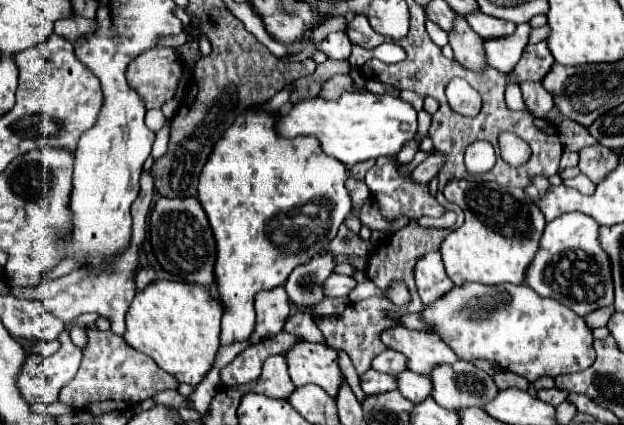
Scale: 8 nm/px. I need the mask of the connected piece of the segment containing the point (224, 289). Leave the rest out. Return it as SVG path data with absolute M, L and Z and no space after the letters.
M248 107L236 115L232 127L228 127L228 131L216 141L216 147L198 179L198 199L210 219L218 247L214 269L224 305L222 345L242 341L252 335L256 327L254 295L262 289L282 285L294 267L308 263L308 259L324 251L352 209L352 197L344 187L348 179L346 167L338 159L324 155L315 137L280 137L274 131L274 119L278 119L278 113L268 113L256 107Z

